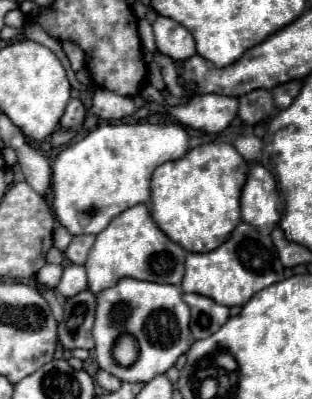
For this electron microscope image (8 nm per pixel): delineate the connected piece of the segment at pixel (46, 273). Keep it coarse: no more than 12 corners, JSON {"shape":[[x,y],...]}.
{"shape":[[49,265],[37,273],[45,287],[55,289],[63,267]]}

